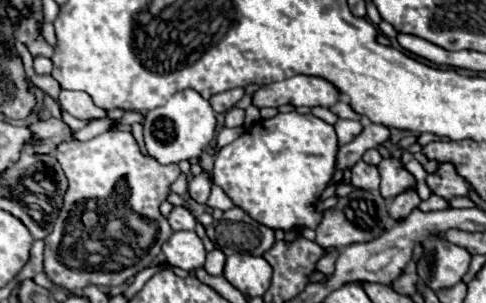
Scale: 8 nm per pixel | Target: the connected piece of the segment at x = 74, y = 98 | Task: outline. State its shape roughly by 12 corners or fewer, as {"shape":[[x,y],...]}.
{"shape":[[61,90],[63,110],[79,120],[107,116],[87,92]]}

